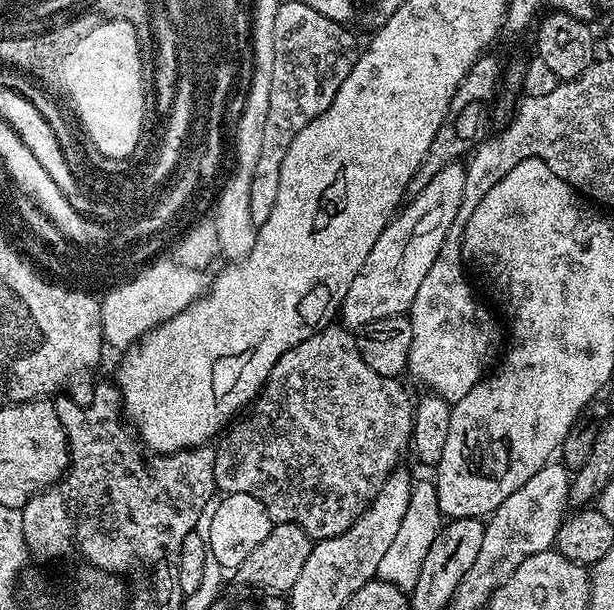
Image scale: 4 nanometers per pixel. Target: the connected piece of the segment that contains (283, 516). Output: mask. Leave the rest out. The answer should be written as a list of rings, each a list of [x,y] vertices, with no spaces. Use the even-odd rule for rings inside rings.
[[[330,325],[324,327],[311,337],[307,337],[307,341],[299,341],[299,345],[295,345],[287,353],[283,353],[283,357],[279,357],[275,369],[271,369],[264,387],[261,388],[261,394],[253,400],[247,413],[242,414],[216,440],[215,481],[217,482],[217,491],[225,495],[247,493],[251,497],[255,497],[255,501],[259,501],[259,505],[263,505],[263,509],[267,509],[267,513],[272,517],[274,523],[299,525],[314,541],[335,538],[343,534],[369,508],[369,504],[377,496],[379,489],[387,481],[387,477],[398,470],[400,463],[397,462],[400,461],[401,454],[404,451],[406,454],[410,450],[415,403],[412,398],[409,400],[409,395],[405,392],[405,387],[401,382],[400,378],[392,379],[391,377],[383,377],[383,373],[375,373],[375,369],[371,369],[371,365],[367,365],[367,361],[363,361],[363,357],[359,357],[354,332],[344,326]]]

